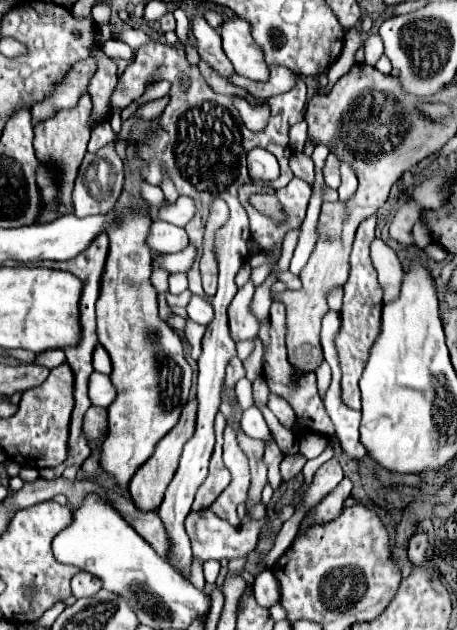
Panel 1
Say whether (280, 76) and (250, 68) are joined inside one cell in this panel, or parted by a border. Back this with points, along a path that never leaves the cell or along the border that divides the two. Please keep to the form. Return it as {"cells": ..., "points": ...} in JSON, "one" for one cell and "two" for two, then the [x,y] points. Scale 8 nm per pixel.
{"cells":"two","points":[[234,73],[237,73],[240,77],[254,80],[255,82],[265,83],[267,82],[270,76],[270,67]]}

